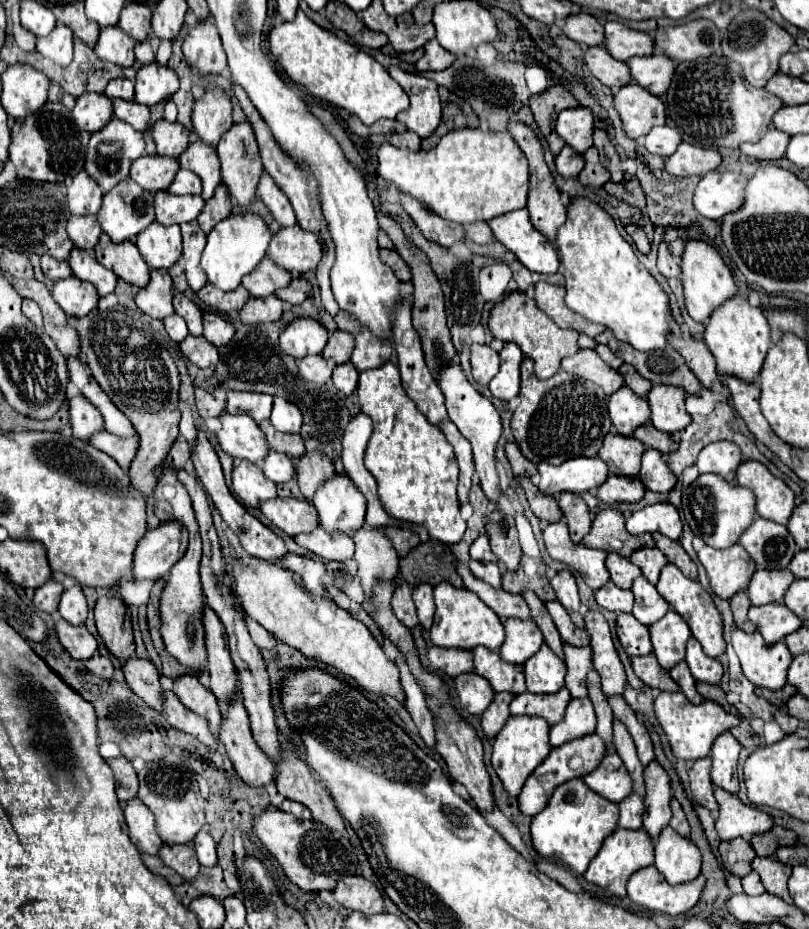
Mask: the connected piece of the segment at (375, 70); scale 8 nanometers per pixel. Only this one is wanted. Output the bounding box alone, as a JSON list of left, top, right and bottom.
[270,10,410,126]

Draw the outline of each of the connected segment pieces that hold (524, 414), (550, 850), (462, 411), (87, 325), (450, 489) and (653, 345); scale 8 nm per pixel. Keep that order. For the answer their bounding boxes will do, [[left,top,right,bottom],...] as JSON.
[[512,358,612,466],[532,778,616,874],[440,366,506,516],[68,310,178,496],[358,362,466,544],[558,198,670,352]]

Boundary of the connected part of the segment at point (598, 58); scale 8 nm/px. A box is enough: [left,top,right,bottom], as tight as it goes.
[584,46,630,88]

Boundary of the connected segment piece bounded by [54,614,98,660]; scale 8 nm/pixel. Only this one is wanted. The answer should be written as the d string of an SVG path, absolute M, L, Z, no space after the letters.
M54 614L54 622L56 622L56 634L60 644L70 652L72 658L76 660L88 660L96 654L98 650L98 642L96 638L86 630L84 624L80 626L72 626L70 622L64 622L60 616Z

